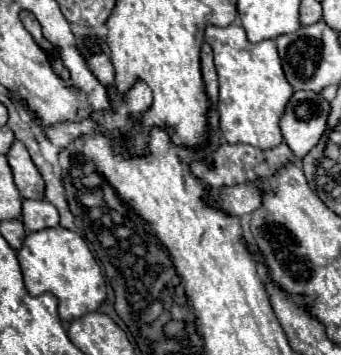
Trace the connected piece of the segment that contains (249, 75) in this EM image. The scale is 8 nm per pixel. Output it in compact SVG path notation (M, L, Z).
M234 23L228 27L208 27L204 39L214 51L220 83L218 113L224 139L228 143L248 143L258 149L278 147L282 143L282 129L278 129L278 121L282 119L286 101L290 101L294 89L282 71L276 41L268 39L250 43L244 27Z

